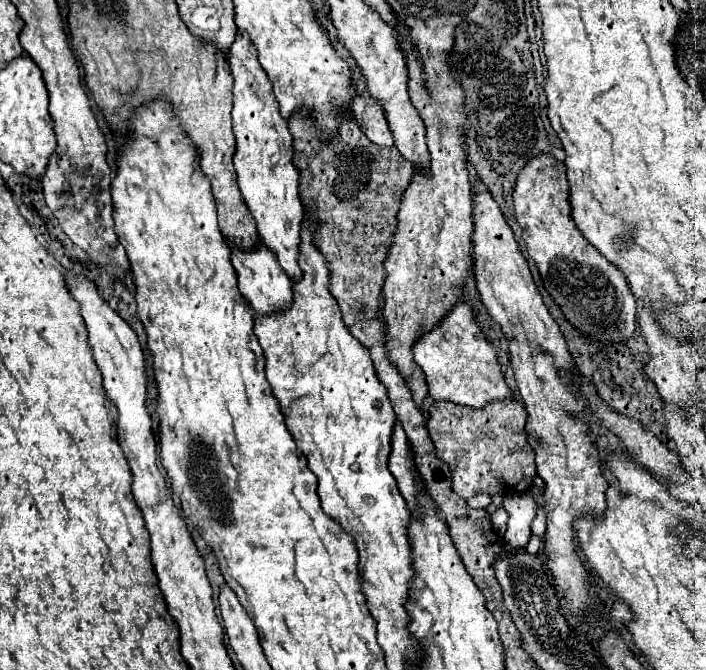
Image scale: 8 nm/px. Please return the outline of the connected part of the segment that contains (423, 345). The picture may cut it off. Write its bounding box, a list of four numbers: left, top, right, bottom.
[412,302,514,408]

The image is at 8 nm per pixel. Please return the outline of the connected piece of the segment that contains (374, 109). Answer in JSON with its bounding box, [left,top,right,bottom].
[352,96,394,146]

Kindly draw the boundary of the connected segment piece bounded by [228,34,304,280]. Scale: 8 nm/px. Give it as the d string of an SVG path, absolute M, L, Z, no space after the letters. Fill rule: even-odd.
M238 34L228 56L230 72L234 76L234 110L232 124L236 136L234 168L238 174L240 194L258 224L260 240L266 248L274 252L282 270L290 280L298 280L302 270L298 266L300 256L300 230L304 222L304 210L298 194L298 170L292 164L292 134L286 120L280 116L276 98L272 92L272 82L264 74L252 50L248 34Z

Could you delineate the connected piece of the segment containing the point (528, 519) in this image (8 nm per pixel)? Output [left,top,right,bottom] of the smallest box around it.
[502,492,538,552]

